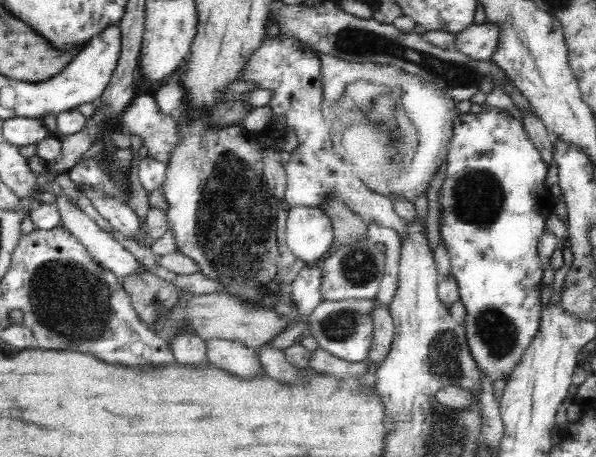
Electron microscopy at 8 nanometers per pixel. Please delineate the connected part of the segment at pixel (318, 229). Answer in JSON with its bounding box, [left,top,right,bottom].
[285,206,334,263]

